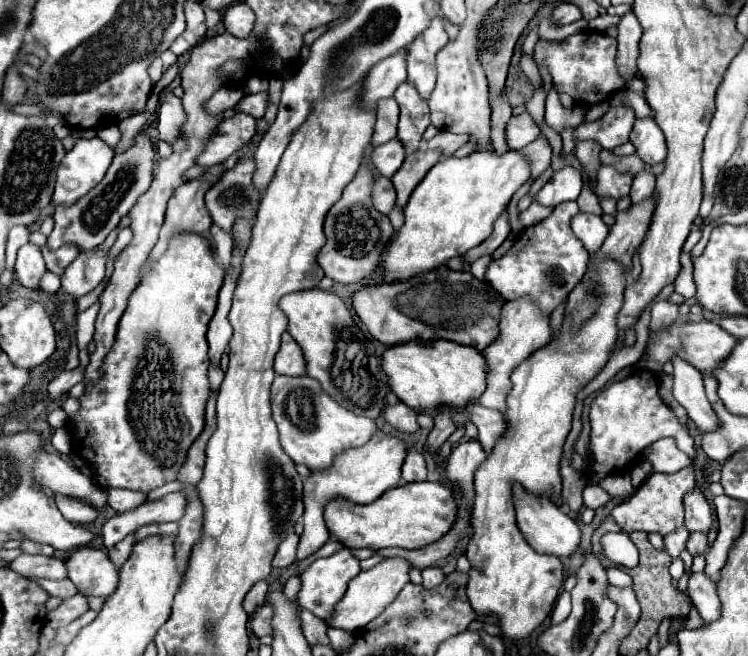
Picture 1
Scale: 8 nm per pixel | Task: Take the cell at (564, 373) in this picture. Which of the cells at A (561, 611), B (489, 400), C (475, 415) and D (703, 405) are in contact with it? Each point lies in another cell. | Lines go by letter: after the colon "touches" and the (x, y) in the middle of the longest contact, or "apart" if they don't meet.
A: touches (554, 602)
B: touches (515, 368)
C: touches (503, 434)
D: apart

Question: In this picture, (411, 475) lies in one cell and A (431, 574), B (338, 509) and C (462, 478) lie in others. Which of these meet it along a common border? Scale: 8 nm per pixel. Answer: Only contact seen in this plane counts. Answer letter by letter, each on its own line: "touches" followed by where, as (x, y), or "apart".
A: apart
B: touches (415, 481)
C: apart

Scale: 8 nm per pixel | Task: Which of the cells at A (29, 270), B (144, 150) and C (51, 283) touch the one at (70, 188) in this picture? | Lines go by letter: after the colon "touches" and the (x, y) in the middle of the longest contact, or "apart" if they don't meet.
A: apart
B: touches (91, 188)
C: apart

